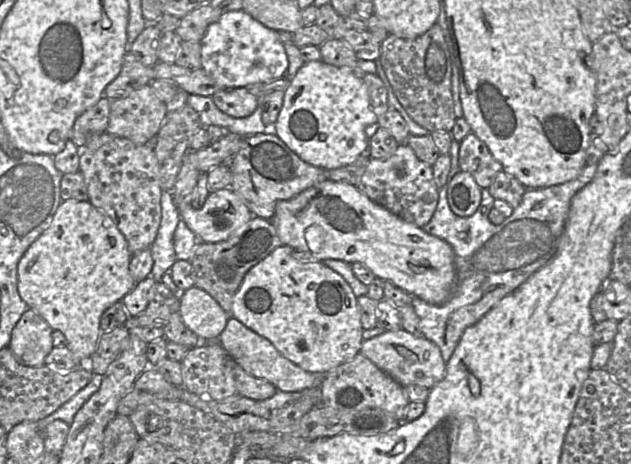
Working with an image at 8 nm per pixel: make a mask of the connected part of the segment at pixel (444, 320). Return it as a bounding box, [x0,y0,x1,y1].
[411,139,597,363]

